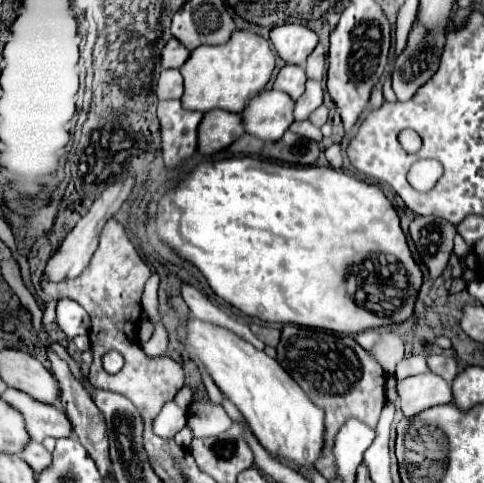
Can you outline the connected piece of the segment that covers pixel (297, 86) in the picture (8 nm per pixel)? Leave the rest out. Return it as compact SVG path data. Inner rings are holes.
M283 66L281 72L277 74L275 82L273 82L273 88L279 90L279 92L285 92L289 94L293 100L297 100L303 92L305 92L305 82L307 82L307 76L305 76L305 70L301 66Z

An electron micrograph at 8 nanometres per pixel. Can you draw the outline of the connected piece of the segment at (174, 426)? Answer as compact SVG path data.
M169 402L163 406L159 416L155 418L153 430L161 438L173 438L179 430L183 430L185 422L187 422L187 412L183 408L179 408L175 402Z

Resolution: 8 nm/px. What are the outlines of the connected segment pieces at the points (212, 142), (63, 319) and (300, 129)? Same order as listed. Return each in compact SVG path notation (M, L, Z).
M209 110L203 114L197 130L197 152L205 156L215 154L225 150L243 134L243 122L239 114L231 114L227 110Z
M63 298L57 302L57 320L55 320L61 328L61 332L67 338L75 338L79 334L87 334L89 332L89 314L83 310L83 306L79 306L75 300Z
M309 120L293 122L289 130L291 130L291 132L295 132L295 134L299 134L299 136L303 136L303 138L315 140L315 142L319 142L319 140L321 140L321 130L319 130L317 126L313 126Z

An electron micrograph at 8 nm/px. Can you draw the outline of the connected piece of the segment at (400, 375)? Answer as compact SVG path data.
M411 356L411 358L403 358L397 364L395 376L397 376L397 380L403 380L407 376L415 376L415 374L423 374L423 372L427 372L425 358L423 356Z

